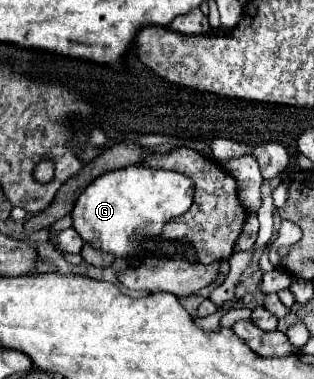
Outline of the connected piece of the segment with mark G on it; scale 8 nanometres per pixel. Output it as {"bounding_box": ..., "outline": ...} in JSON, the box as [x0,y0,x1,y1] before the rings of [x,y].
{"bounding_box":[71,163,193,259],"outline":[[[137,163],[137,165],[129,165],[125,169],[117,169],[117,171],[111,171],[111,173],[97,177],[79,195],[71,217],[73,217],[73,227],[81,233],[83,241],[91,243],[97,249],[109,251],[119,259],[125,259],[127,255],[135,253],[137,233],[139,233],[139,241],[143,241],[145,237],[159,235],[163,225],[169,219],[183,215],[191,207],[191,203],[193,203],[193,181],[189,177],[185,177],[183,173],[177,173],[177,171],[155,169],[155,167],[147,167],[143,163]]]}

